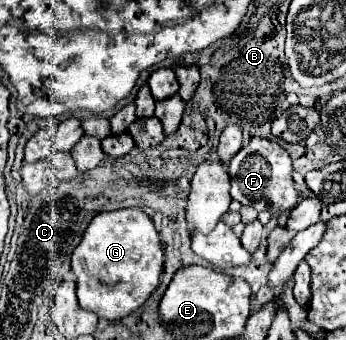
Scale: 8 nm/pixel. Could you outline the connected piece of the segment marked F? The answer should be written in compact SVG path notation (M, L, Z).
M252 137L248 145L244 145L228 163L228 173L232 181L230 195L246 207L254 207L256 211L270 211L272 215L280 215L284 211L294 209L298 205L298 191L292 179L292 159L276 141Z

